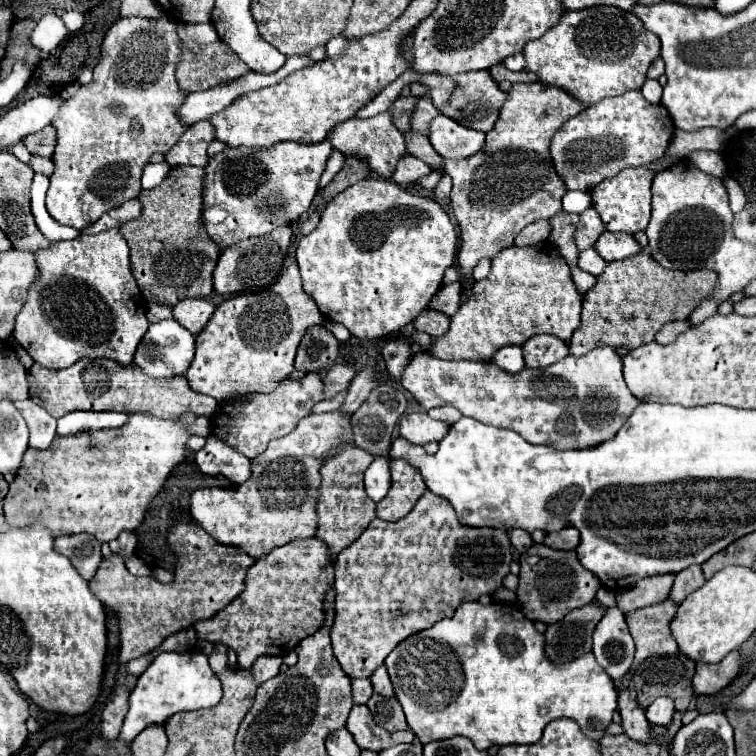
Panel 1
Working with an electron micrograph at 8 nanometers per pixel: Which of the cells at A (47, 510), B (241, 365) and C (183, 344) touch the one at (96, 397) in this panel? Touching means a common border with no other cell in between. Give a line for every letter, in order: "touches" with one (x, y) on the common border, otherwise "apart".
A: touches (162, 416)
B: touches (199, 391)
C: touches (154, 376)

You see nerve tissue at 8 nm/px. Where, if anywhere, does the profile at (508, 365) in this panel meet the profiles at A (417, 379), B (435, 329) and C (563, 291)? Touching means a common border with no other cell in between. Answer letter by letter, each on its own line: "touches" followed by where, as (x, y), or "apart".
A: touches (506, 370)
B: apart
C: touches (504, 346)

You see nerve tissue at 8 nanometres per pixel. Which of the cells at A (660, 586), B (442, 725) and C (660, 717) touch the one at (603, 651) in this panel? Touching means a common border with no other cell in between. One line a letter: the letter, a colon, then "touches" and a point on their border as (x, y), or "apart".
A: touches (617, 607)
B: touches (601, 666)
C: apart

